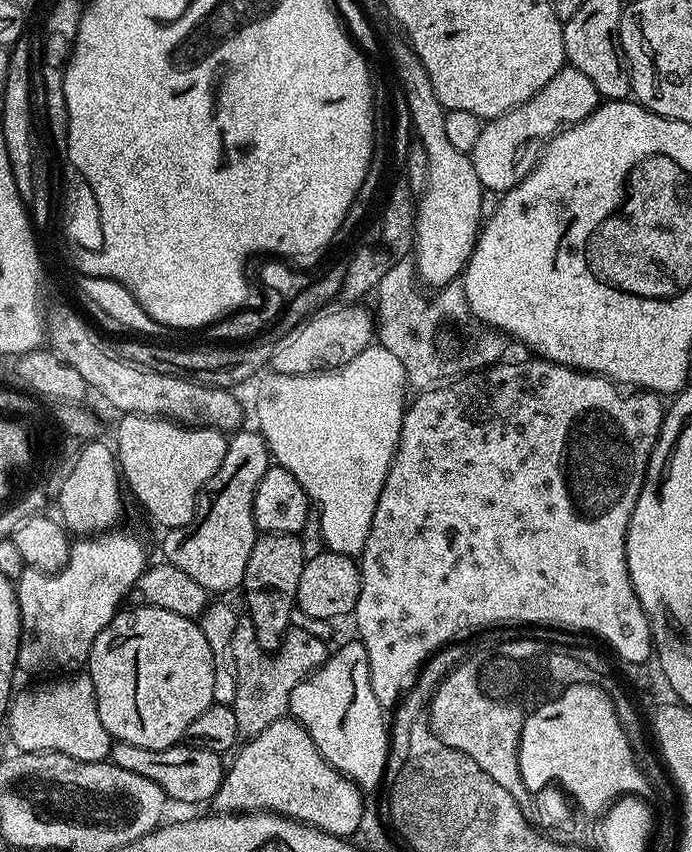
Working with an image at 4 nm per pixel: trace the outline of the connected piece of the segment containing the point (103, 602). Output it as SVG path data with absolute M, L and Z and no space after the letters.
M101 530L81 535L71 541L68 560L56 572L25 567L20 579L15 581L22 618L22 642L16 663L21 673L29 672L40 678L43 672L68 674L87 665L94 638L121 611L120 603L126 600L150 564L143 542L132 532L120 531Z

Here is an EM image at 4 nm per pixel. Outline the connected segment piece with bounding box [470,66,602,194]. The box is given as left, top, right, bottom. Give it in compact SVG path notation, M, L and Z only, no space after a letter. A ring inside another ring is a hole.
M565 66L562 70L558 70L558 74L554 74L554 78L550 78L550 82L546 82L546 86L542 86L542 90L538 90L538 94L534 94L534 98L522 102L522 106L518 106L506 114L497 116L495 120L487 121L481 127L478 142L474 142L470 153L474 174L478 174L478 182L481 188L489 193L496 192L495 194L509 192L515 184L522 182L522 178L527 176L528 171L532 169L534 163L532 147L539 140L547 142L553 136L563 132L564 129L571 128L573 124L582 122L601 102L602 98L598 94L598 90L594 90L594 82L590 82L590 78L586 78L586 74L582 74L582 70L571 66Z

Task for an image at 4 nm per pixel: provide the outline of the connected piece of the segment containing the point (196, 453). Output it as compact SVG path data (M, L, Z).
M124 414L119 419L121 420L116 428L114 444L118 467L127 491L128 488L132 491L133 498L148 511L148 516L154 523L161 524L161 529L186 526L194 518L200 492L206 482L214 478L218 466L222 466L222 458L226 458L229 437L219 428L185 426L159 416Z

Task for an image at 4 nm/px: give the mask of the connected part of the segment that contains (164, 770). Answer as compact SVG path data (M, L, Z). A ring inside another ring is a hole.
M116 742L111 745L110 760L111 763L122 766L122 770L130 770L134 774L142 774L142 778L150 778L150 782L158 782L165 797L169 801L177 800L180 804L211 801L218 786L224 781L226 771L225 761L220 761L223 760L221 753L191 748L183 742L166 750L146 750L142 746Z

